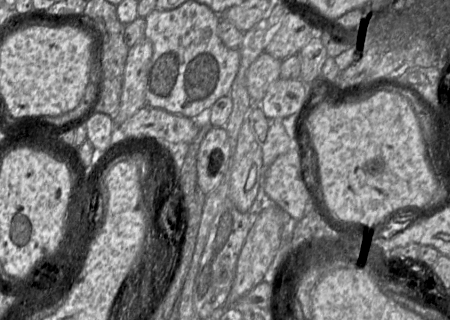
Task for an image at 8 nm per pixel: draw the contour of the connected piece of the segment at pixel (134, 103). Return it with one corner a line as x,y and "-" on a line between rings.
146,38
129,48
122,81
120,107
116,118
113,119
116,126
123,124
146,106
145,87
152,54
152,43

